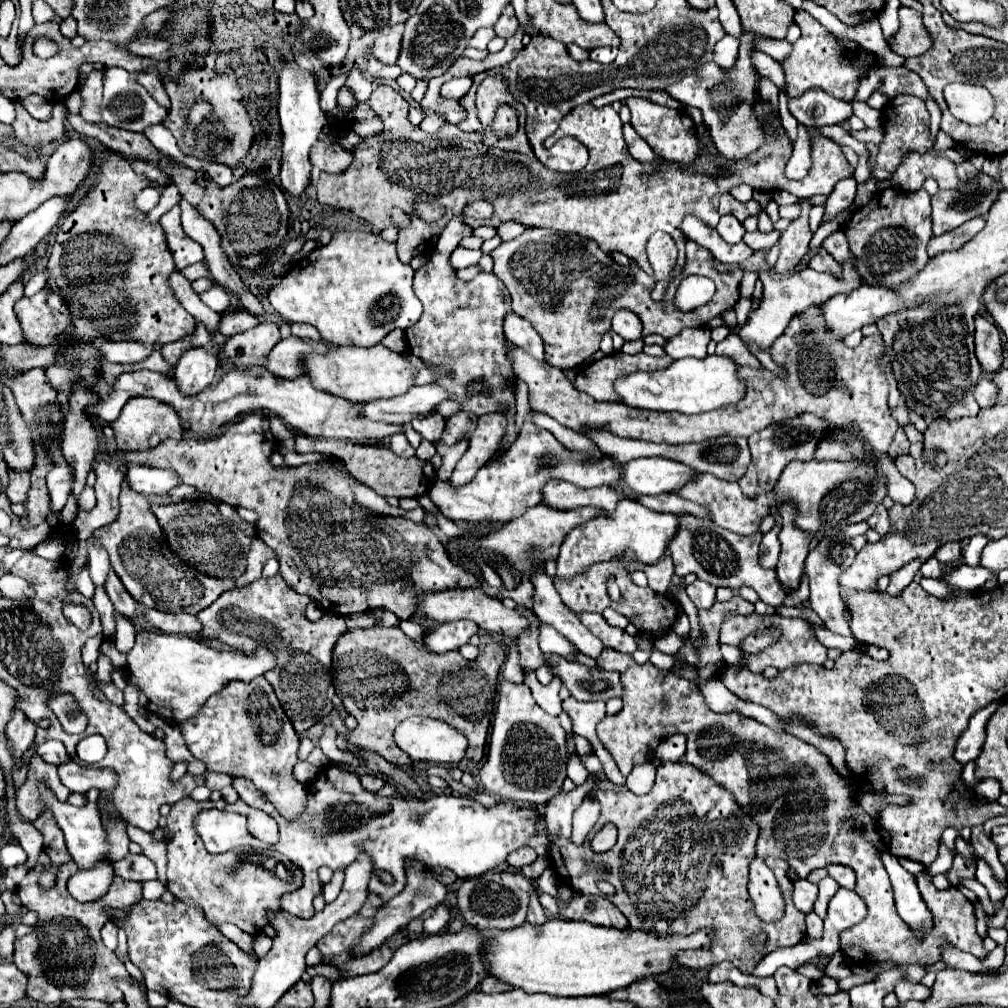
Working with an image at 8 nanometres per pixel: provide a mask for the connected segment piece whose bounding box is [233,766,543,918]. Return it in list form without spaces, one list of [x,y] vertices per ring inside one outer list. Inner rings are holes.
[[[327,766],[319,774],[319,780],[307,786],[309,804],[303,818],[297,822],[285,820],[251,780],[235,778],[233,788],[245,804],[263,810],[277,820],[281,838],[275,846],[291,846],[291,862],[305,872],[303,888],[281,900],[283,910],[299,918],[311,918],[315,914],[311,902],[323,888],[317,876],[321,866],[345,870],[359,856],[359,852],[367,852],[375,862],[375,870],[389,872],[393,876],[393,884],[383,884],[377,874],[369,882],[369,890],[381,894],[387,902],[403,890],[403,864],[407,858],[421,860],[427,868],[449,868],[457,872],[459,878],[481,876],[491,868],[505,864],[511,852],[525,846],[531,836],[537,836],[537,822],[543,820],[543,814],[531,808],[521,808],[507,802],[485,808],[467,796],[439,796],[429,802],[403,800],[399,796],[377,798],[375,794],[363,790],[357,774],[335,766]]]

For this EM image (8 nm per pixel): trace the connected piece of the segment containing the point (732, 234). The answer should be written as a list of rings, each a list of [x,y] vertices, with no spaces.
[[[723,216],[717,224],[717,232],[725,242],[737,244],[739,242],[739,220],[735,220],[733,216]]]

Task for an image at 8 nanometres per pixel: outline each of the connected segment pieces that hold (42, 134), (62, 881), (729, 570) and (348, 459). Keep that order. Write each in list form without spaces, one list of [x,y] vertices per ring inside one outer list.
[[[21,104],[15,106],[17,110],[17,120],[13,124],[15,136],[17,140],[27,146],[31,152],[37,152],[43,144],[53,142],[53,140],[61,140],[65,136],[65,110],[59,104],[55,104],[53,108],[53,118],[47,122],[35,120],[27,110],[23,110]]]
[[[43,852],[37,860],[37,866],[25,876],[25,880],[17,888],[17,896],[21,904],[39,914],[35,930],[27,936],[21,936],[15,942],[15,964],[19,970],[31,976],[27,996],[39,1000],[43,1004],[59,1004],[59,1000],[75,1000],[75,998],[91,998],[91,1000],[123,1000],[123,994],[115,988],[115,978],[119,972],[125,972],[125,966],[119,958],[105,948],[101,940],[101,928],[109,920],[103,908],[127,908],[141,900],[141,884],[121,880],[115,876],[109,894],[97,902],[77,902],[67,892],[67,881],[78,871],[78,866],[69,862],[63,864],[57,872],[57,882],[53,888],[43,890],[39,886],[41,870],[49,868],[51,862]]]
[[[681,516],[681,528],[675,536],[675,540],[671,540],[669,544],[669,552],[675,564],[675,574],[677,576],[687,576],[687,574],[695,574],[699,580],[705,580],[713,586],[727,586],[733,590],[739,590],[741,586],[749,586],[753,588],[759,598],[777,608],[781,606],[785,594],[779,588],[777,582],[777,574],[775,570],[763,570],[759,566],[757,554],[759,554],[759,544],[761,544],[761,532],[757,532],[755,536],[739,536],[735,532],[723,530],[717,524],[713,524],[711,520],[699,520],[695,516]]]
[[[303,434],[295,436],[295,448],[299,454],[305,452],[321,452],[321,454],[329,454],[335,458],[343,458],[347,470],[365,486],[377,490],[379,496],[389,498],[389,496],[397,496],[397,498],[411,498],[411,496],[421,496],[425,492],[429,492],[429,488],[435,482],[435,468],[429,462],[423,462],[419,458],[399,458],[395,456],[389,448],[385,446],[351,446],[349,442],[333,442],[333,440],[315,440],[315,438],[307,438]]]

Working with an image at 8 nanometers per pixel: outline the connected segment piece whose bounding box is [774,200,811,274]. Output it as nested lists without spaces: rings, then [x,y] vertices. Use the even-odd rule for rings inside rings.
[[[801,200],[801,216],[791,222],[791,226],[781,234],[781,240],[777,245],[781,246],[781,256],[779,256],[774,270],[777,273],[791,272],[799,260],[805,256],[809,250],[809,240],[811,240],[811,228],[809,228],[809,210],[811,204],[807,200]]]

